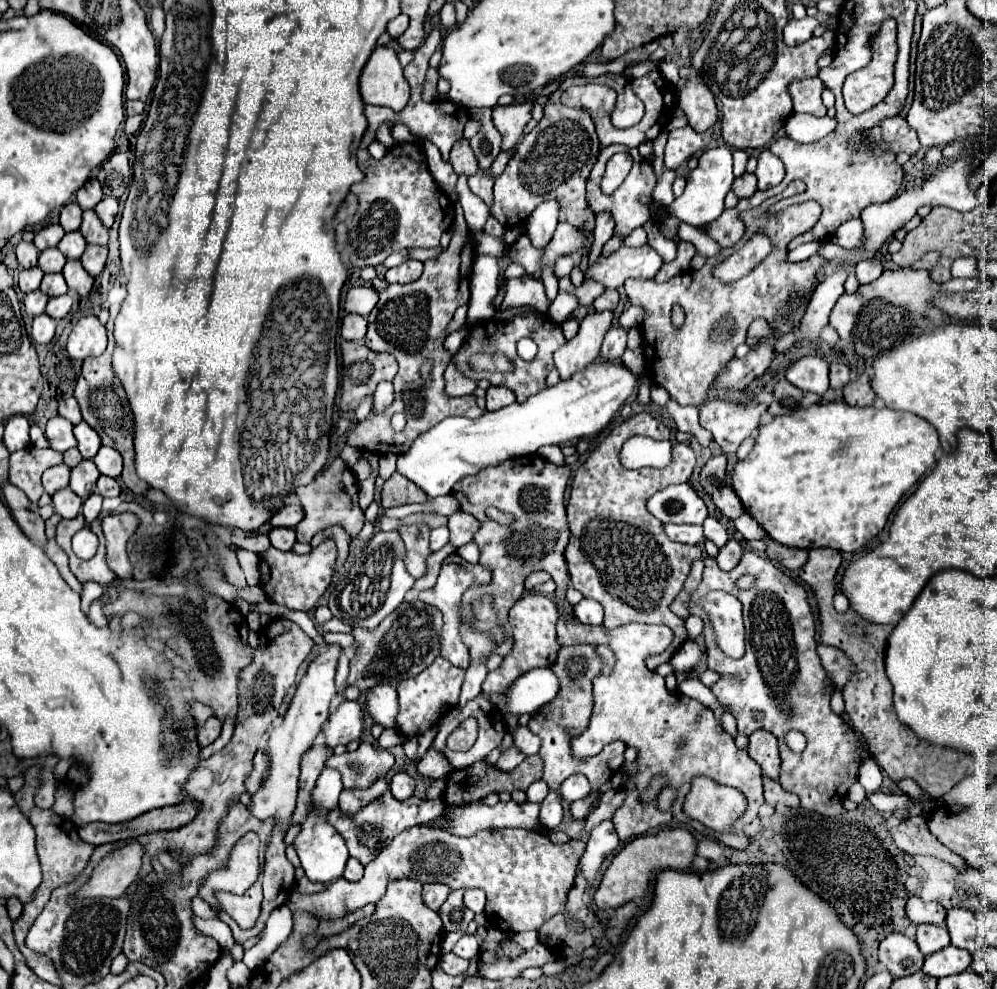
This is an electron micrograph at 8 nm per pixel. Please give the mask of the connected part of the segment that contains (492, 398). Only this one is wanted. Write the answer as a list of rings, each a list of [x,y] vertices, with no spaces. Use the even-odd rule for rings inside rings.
[[[491,386],[487,390],[487,410],[499,410],[515,402],[515,394],[503,386]]]

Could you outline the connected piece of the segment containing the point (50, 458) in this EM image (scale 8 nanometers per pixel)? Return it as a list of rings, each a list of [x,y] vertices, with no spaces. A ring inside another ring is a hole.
[[[27,446],[11,454],[9,482],[19,490],[23,490],[32,502],[38,502],[44,493],[41,475],[47,468],[61,462],[63,456],[51,448]]]

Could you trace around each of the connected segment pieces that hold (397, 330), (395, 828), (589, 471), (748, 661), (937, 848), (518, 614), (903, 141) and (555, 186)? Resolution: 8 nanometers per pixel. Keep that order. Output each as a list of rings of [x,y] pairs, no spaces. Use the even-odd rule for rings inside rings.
[[[454,204],[454,232],[449,247],[435,260],[424,262],[423,274],[419,280],[411,284],[389,284],[385,292],[379,292],[379,304],[369,316],[369,330],[365,336],[365,344],[375,352],[389,352],[399,362],[399,372],[393,378],[395,386],[395,400],[393,404],[381,414],[369,414],[367,420],[359,422],[347,438],[349,446],[373,452],[373,454],[401,454],[407,450],[413,440],[429,430],[431,426],[439,424],[443,418],[449,416],[467,416],[477,418],[484,414],[476,402],[474,394],[451,398],[445,394],[443,372],[451,360],[451,352],[445,350],[443,342],[447,338],[447,326],[453,320],[453,314],[459,306],[469,302],[469,277],[472,271],[474,244],[470,240],[469,229],[464,218],[461,204]],[[433,356],[433,376],[431,384],[423,384],[419,378],[419,366],[423,360]],[[395,412],[403,412],[407,424],[401,432],[391,428],[391,416]]]
[[[391,790],[383,792],[377,800],[373,800],[371,804],[367,804],[363,810],[359,810],[359,814],[355,816],[345,816],[341,814],[339,808],[329,810],[327,814],[327,822],[331,826],[337,828],[337,832],[345,838],[347,846],[349,846],[349,854],[357,860],[361,860],[361,864],[369,864],[377,852],[381,850],[383,844],[389,844],[397,834],[401,834],[403,830],[417,826],[417,824],[431,824],[433,820],[437,820],[443,814],[443,804],[441,800],[395,800]]]
[[[645,412],[633,414],[621,424],[615,424],[613,430],[577,468],[567,504],[571,538],[565,550],[565,560],[569,566],[571,586],[585,598],[593,598],[603,604],[603,626],[613,628],[627,622],[645,622],[665,624],[673,630],[675,640],[669,644],[669,648],[663,654],[647,658],[649,670],[655,672],[655,668],[669,662],[687,640],[683,620],[669,610],[669,604],[683,588],[691,562],[701,558],[701,548],[669,540],[663,524],[647,512],[645,502],[651,494],[669,484],[687,482],[695,468],[695,454],[687,444],[679,444],[673,448],[673,460],[667,468],[623,468],[619,460],[621,446],[635,434],[665,440],[669,438],[669,428]]]
[[[745,550],[741,562],[729,572],[719,570],[713,558],[705,558],[703,564],[705,570],[701,584],[689,598],[689,612],[699,616],[705,624],[702,635],[707,646],[707,668],[715,670],[717,674],[727,674],[727,678],[721,678],[711,686],[711,692],[731,710],[737,720],[739,734],[749,736],[755,730],[763,728],[777,738],[781,752],[783,790],[797,794],[801,806],[807,810],[815,810],[823,816],[843,814],[843,798],[849,786],[857,782],[859,766],[863,762],[855,748],[859,736],[829,706],[833,682],[829,680],[815,652],[815,622],[803,586],[753,550]],[[743,574],[755,576],[753,588],[739,590],[735,586],[735,582]],[[709,590],[731,592],[743,604],[747,652],[739,660],[723,658],[723,652],[719,652],[715,644],[715,634],[707,614],[699,605],[694,605],[694,602],[699,604],[699,598]],[[755,710],[765,712],[765,718],[755,720]],[[791,728],[803,732],[807,738],[807,748],[801,754],[791,752],[783,740],[783,734]]]
[[[919,814],[913,816],[911,822],[903,822],[899,826],[889,829],[889,832],[895,844],[910,855],[929,855],[945,860],[953,866],[957,866],[959,870],[965,868],[965,860],[961,856],[957,856],[955,852],[951,852],[949,848],[945,848],[943,844],[939,844],[933,834],[927,828],[927,816]]]
[[[527,592],[523,594],[523,598],[517,600],[517,604],[513,606],[513,610],[509,612],[509,626],[517,628],[517,644],[515,648],[505,656],[503,664],[493,670],[487,680],[483,682],[483,692],[491,694],[491,692],[507,692],[509,686],[527,670],[533,668],[547,668],[553,666],[557,652],[559,652],[559,642],[557,642],[557,634],[555,634],[555,624],[559,618],[559,610],[555,606],[553,600],[549,600],[543,594],[533,594]]]
[[[901,116],[885,118],[883,122],[879,122],[879,126],[873,126],[869,130],[863,130],[860,141],[856,143],[855,139],[852,139],[850,144],[856,149],[864,147],[874,152],[875,144],[877,144],[881,148],[888,149],[896,155],[899,152],[907,152],[909,156],[913,156],[919,150],[917,132]]]
[[[581,76],[563,80],[563,84],[559,84],[559,88],[549,96],[543,108],[543,118],[529,134],[523,136],[523,142],[513,152],[505,172],[497,178],[495,202],[491,212],[503,226],[515,226],[527,220],[527,216],[535,210],[535,206],[539,206],[539,202],[555,198],[561,204],[565,222],[583,228],[587,234],[593,236],[595,214],[587,206],[585,184],[593,164],[597,162],[601,144],[595,134],[591,116],[585,110],[567,108],[559,100],[563,90],[575,84],[581,84]]]

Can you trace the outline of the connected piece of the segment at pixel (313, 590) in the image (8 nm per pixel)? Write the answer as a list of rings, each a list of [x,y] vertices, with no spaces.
[[[325,540],[321,546],[313,548],[311,554],[305,556],[297,556],[293,550],[281,552],[277,548],[269,548],[267,552],[261,554],[261,564],[259,564],[261,588],[265,590],[267,598],[271,598],[277,604],[287,606],[291,610],[309,612],[315,608],[315,604],[331,584],[335,558],[337,558],[337,548],[333,540]]]

